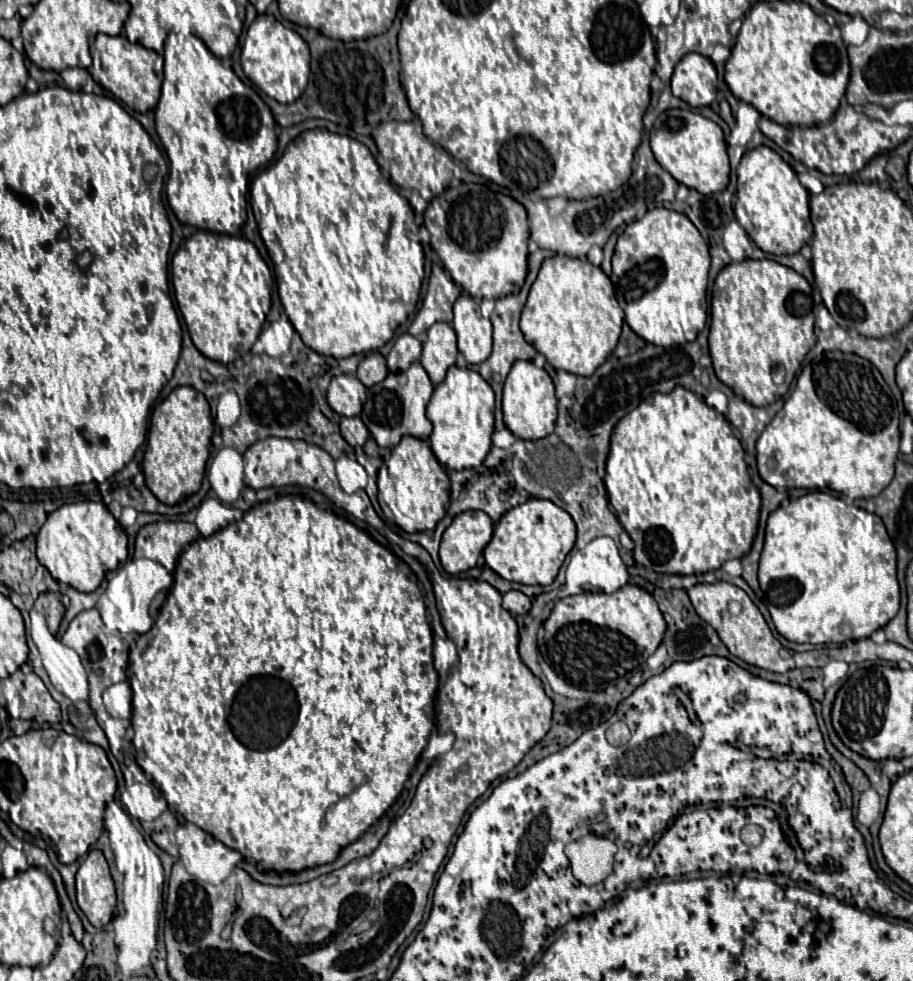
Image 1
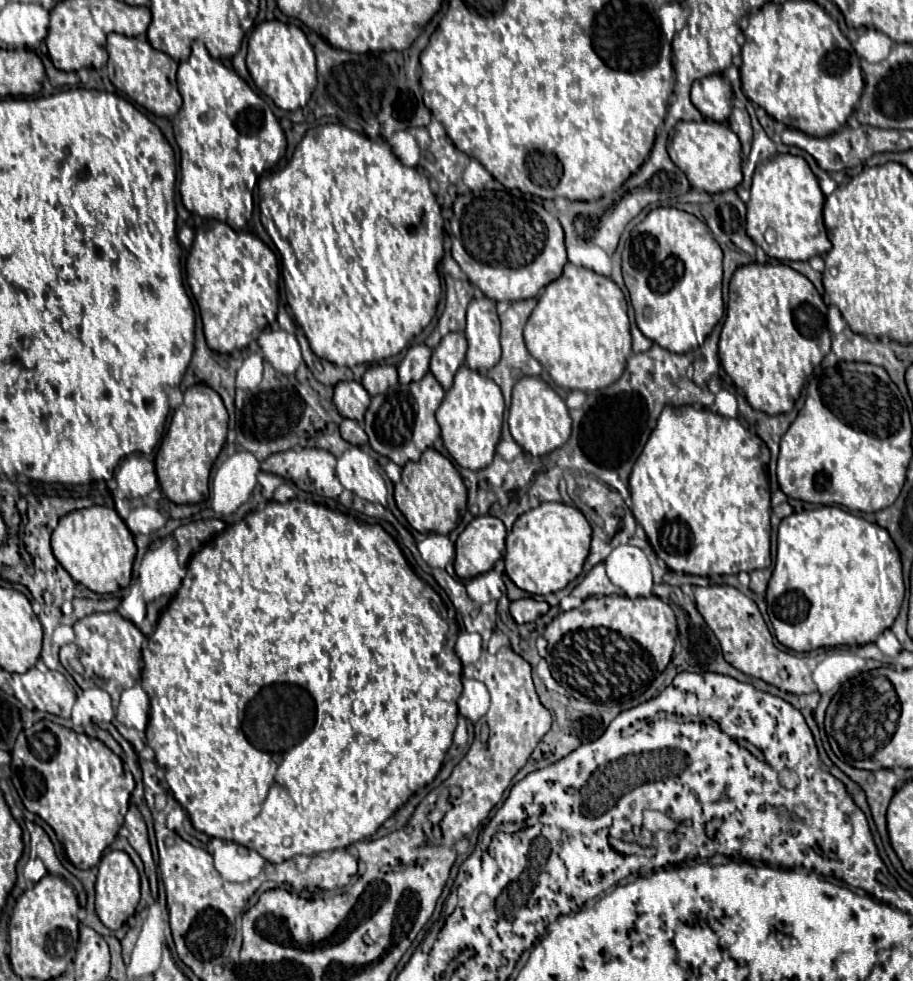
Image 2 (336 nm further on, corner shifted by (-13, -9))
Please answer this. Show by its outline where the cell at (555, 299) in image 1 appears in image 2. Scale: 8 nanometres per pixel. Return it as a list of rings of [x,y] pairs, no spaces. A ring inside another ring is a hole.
[[[566,263],[562,275],[552,283],[548,283],[544,293],[540,295],[538,305],[534,307],[524,327],[524,339],[530,355],[542,363],[542,367],[550,373],[550,377],[558,387],[578,389],[584,393],[608,387],[622,375],[626,367],[626,355],[630,353],[632,347],[628,305],[624,293],[612,279],[598,275],[586,267],[576,267],[572,263]]]

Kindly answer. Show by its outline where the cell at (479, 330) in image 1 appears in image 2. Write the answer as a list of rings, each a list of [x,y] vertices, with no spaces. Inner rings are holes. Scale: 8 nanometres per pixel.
[[[472,299],[466,313],[468,353],[466,363],[474,371],[488,371],[500,361],[500,321],[496,301]]]

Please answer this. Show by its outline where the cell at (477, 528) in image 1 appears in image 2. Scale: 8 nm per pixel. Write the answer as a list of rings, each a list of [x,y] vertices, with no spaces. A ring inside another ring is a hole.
[[[484,515],[474,517],[456,539],[454,569],[460,579],[472,579],[486,573],[504,553],[506,527],[500,519]]]

